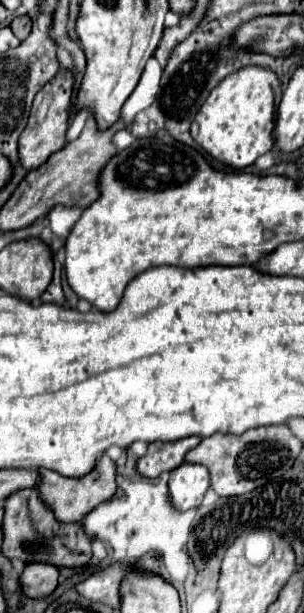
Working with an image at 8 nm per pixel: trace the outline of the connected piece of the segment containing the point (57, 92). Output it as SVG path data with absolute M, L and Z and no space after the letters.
M59 72L55 76L55 80L51 80L51 84L45 84L45 88L37 92L33 106L31 106L27 128L19 136L19 162L23 168L27 168L27 170L41 168L53 152L63 148L65 132L67 132L67 120L69 120L67 108L71 106L71 94L73 94L71 88L73 88L71 74Z

